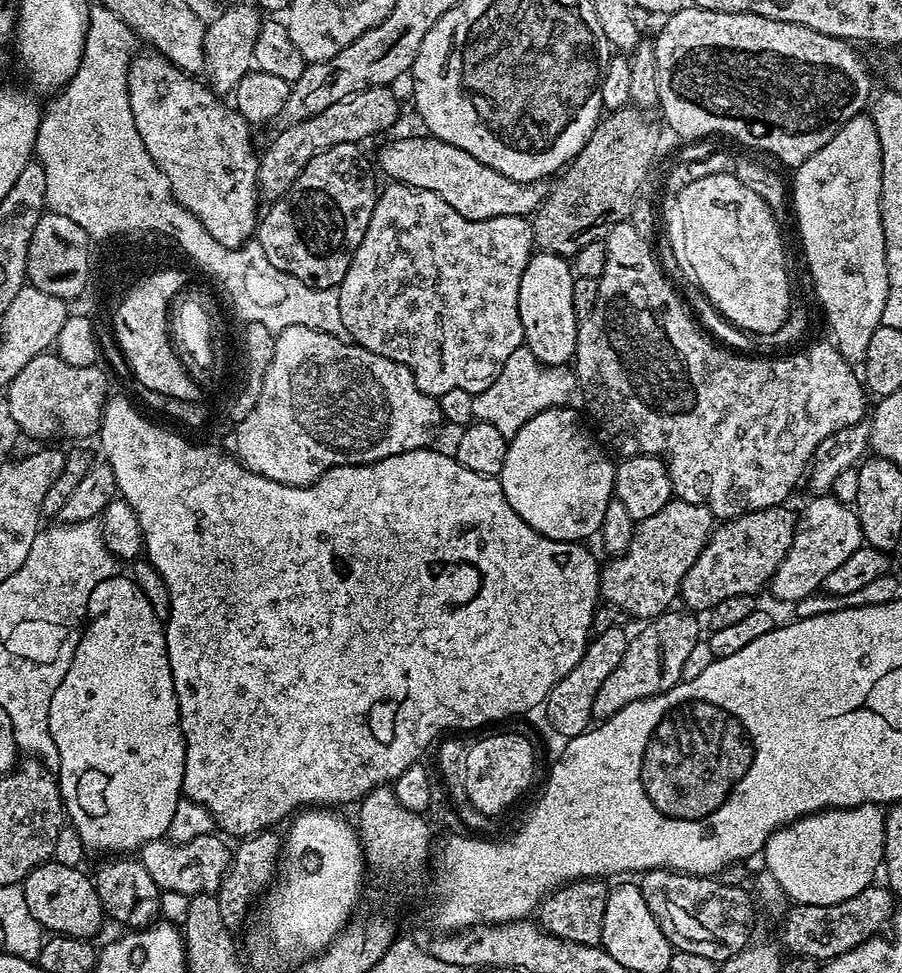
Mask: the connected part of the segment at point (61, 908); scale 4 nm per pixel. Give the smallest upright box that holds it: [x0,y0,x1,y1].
[22,862,106,940]

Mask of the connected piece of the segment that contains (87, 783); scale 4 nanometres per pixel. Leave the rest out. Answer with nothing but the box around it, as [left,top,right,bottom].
[48,574,186,854]

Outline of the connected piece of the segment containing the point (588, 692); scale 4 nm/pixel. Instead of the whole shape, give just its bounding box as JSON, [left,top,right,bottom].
[544,626,630,739]

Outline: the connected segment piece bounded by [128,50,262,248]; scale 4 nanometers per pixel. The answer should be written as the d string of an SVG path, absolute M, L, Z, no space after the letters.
M155 50L145 56L131 57L128 66L128 97L134 110L134 124L150 150L150 156L166 174L172 196L190 214L194 214L227 248L241 248L249 243L258 232L260 200L260 159L258 148L252 145L252 132L244 115L236 111L231 103L225 102L207 83L196 80L195 75L184 72Z

